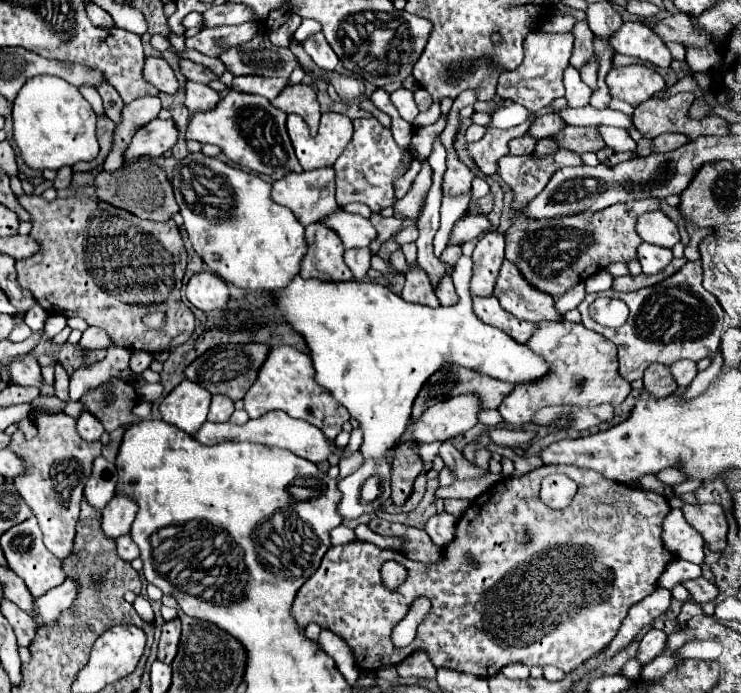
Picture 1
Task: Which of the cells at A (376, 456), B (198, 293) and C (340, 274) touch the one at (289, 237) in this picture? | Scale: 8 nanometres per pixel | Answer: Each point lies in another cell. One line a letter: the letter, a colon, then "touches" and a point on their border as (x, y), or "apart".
A: touches (283, 286)
B: touches (218, 275)
C: touches (304, 251)

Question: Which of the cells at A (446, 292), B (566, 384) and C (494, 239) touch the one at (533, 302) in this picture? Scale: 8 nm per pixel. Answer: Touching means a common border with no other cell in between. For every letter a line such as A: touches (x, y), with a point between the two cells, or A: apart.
A: apart
B: touches (549, 320)
C: touches (497, 276)

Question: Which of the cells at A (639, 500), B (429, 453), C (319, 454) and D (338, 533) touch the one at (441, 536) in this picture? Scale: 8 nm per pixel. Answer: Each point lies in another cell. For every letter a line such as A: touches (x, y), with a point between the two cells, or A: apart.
A: touches (453, 533)
B: apart
C: apart
D: apart

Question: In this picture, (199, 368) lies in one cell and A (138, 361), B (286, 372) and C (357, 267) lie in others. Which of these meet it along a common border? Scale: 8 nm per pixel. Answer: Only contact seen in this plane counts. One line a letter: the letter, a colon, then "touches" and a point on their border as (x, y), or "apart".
A: apart
B: touches (257, 374)
C: apart

